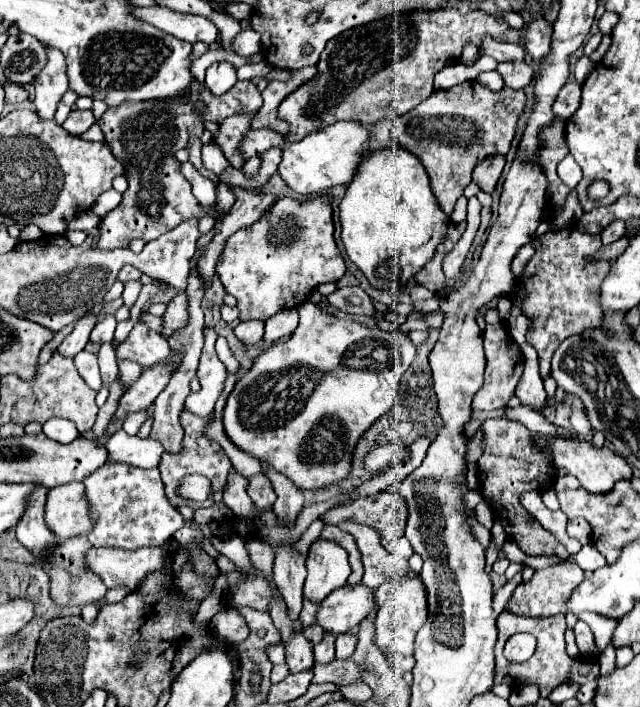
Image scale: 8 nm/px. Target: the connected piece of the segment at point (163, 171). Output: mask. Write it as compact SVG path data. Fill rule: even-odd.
M195 80L191 82L191 94L187 102L175 100L151 100L151 102L125 102L121 106L109 108L99 126L105 134L105 142L111 148L113 156L125 164L125 178L129 188L123 194L121 204L111 210L99 226L101 250L127 248L131 238L143 238L145 242L169 232L179 222L185 222L193 216L205 216L203 208L197 208L197 200L191 192L191 184L181 174L181 162L175 158L175 152L185 148L191 136L201 136L205 122L223 122L235 114L251 114L261 108L261 92L251 80L241 80L223 96L215 96L209 88ZM197 102L205 104L205 112L197 110Z

